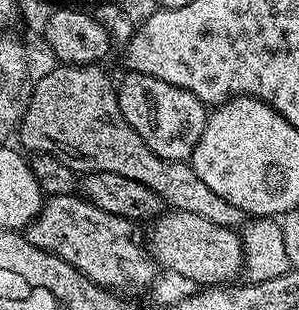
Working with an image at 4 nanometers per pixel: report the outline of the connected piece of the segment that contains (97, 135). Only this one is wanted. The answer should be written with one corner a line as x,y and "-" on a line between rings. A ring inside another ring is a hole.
55,65
48,75
40,77
39,83
37,79
17,139
31,153
57,157
77,173
121,173
121,177
129,177
129,181
149,185
168,208
197,213
197,217
205,217
205,221
213,221
213,225
242,228
249,219
247,212
237,209
237,205
229,205
225,197
217,197
217,193
197,177
190,162
171,163
157,157
157,153
137,137
121,113
116,84
113,79
111,83
101,68
99,65

